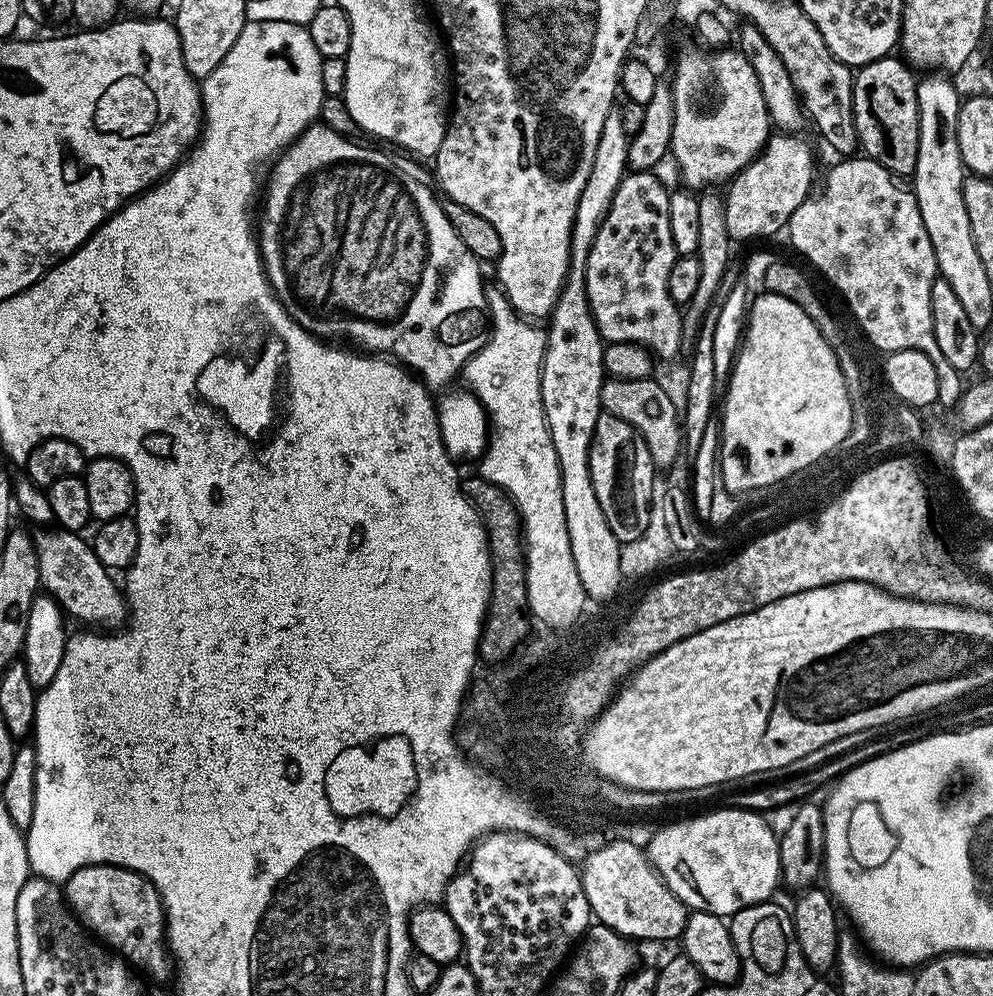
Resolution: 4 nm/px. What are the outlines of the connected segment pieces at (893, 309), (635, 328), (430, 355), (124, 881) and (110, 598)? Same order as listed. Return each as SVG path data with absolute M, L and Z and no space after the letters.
M863 154L837 161L824 180L824 189L794 210L786 236L840 291L857 326L880 354L918 350L934 362L940 401L948 384L961 386L962 376L946 362L934 338L932 287L938 269L916 193L886 166Z
M629 171L625 175L624 181L618 186L618 190L614 194L614 202L610 202L610 210L606 214L606 218L602 222L602 226L598 230L598 236L594 238L594 244L590 246L590 254L586 262L586 294L590 302L590 310L594 322L600 331L600 337L609 344L617 344L618 342L626 342L627 344L641 344L643 348L647 348L653 357L661 356L664 360L672 360L680 352L680 344L685 343L684 339L684 317L682 315L681 305L674 303L668 293L668 283L670 282L670 270L676 264L678 259L674 250L674 238L670 238L670 202L668 201L669 189L664 188L662 181L656 177L655 171L638 172Z
M317 122L306 129L296 139L296 143L281 152L271 165L266 176L266 187L262 192L264 217L261 220L259 217L258 220L258 243L264 272L268 276L269 286L288 311L292 321L301 324L313 336L319 336L328 342L347 342L368 354L387 354L418 374L419 379L423 380L429 389L437 390L436 388L442 387L443 384L450 383L455 376L457 379L464 363L484 345L486 284L480 281L482 264L474 254L470 254L470 250L466 250L466 246L462 246L462 238L454 234L454 226L450 226L450 218L446 218L443 203L439 199L436 201L435 191L432 193L418 177L411 176L404 168L399 168L386 153L379 152L376 148L363 148L355 143L358 143L355 139L336 133L324 123Z
M87 864L74 874L70 874L68 880L63 881L62 891L68 907L85 929L99 937L111 951L127 961L133 969L141 968L146 975L153 976L156 980L164 980L168 975L173 975L174 964L170 959L168 945L165 943L164 903L160 901L156 887L142 874L129 868L119 868L116 864Z
M56 526L35 533L40 588L55 598L71 619L73 616L84 624L101 624L104 630L119 629L130 616L125 593L119 583L112 581L113 573L98 562L98 554L84 538L79 532L65 532Z

